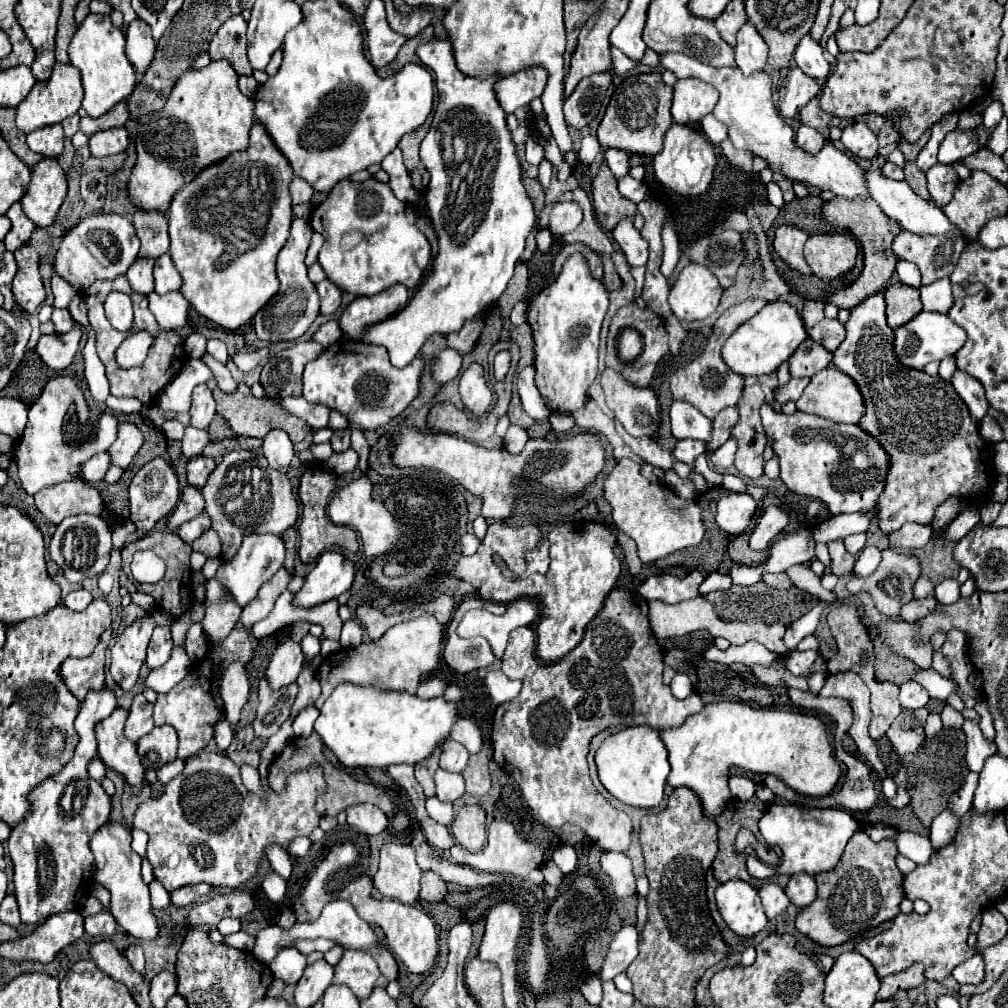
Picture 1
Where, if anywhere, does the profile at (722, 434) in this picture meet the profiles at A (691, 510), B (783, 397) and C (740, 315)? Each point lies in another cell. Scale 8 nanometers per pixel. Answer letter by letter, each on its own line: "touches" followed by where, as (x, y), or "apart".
A: apart
B: apart
C: touches (723, 409)

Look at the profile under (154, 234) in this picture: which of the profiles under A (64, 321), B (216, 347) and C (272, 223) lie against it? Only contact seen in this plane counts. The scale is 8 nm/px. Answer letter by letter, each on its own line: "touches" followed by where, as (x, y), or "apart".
A: apart
B: apart
C: touches (168, 234)

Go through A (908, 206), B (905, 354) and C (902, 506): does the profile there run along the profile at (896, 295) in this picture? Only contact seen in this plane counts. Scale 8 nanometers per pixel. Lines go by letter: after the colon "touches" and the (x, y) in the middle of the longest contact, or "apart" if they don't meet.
A: apart
B: touches (910, 320)
C: touches (885, 312)

